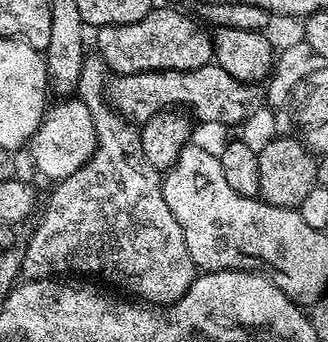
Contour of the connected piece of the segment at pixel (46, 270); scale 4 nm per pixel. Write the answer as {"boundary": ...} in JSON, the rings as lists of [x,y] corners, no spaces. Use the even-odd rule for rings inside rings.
{"boundary":[[[92,57],[85,58],[82,77],[78,79],[78,92],[82,93],[84,104],[92,108],[92,120],[94,121],[94,129],[96,130],[96,151],[86,161],[86,165],[82,165],[82,169],[70,173],[70,177],[59,180],[53,186],[56,188],[53,189],[52,196],[48,199],[48,208],[44,211],[44,220],[37,225],[36,232],[29,239],[28,245],[26,244],[23,248],[24,265],[22,275],[25,280],[68,277],[68,274],[93,275],[94,278],[101,279],[104,283],[113,283],[114,286],[121,287],[122,290],[129,291],[132,295],[137,295],[140,298],[137,300],[143,301],[145,304],[167,305],[169,303],[177,303],[188,292],[192,282],[196,280],[198,269],[190,257],[190,249],[186,249],[186,237],[182,237],[182,225],[178,225],[174,213],[170,213],[170,205],[166,205],[161,172],[156,170],[154,165],[146,159],[146,154],[143,153],[139,130],[133,124],[129,123],[128,120],[117,115],[106,102],[104,90],[109,75],[110,72],[105,67],[103,59],[99,57],[93,57],[93,59]]]}

